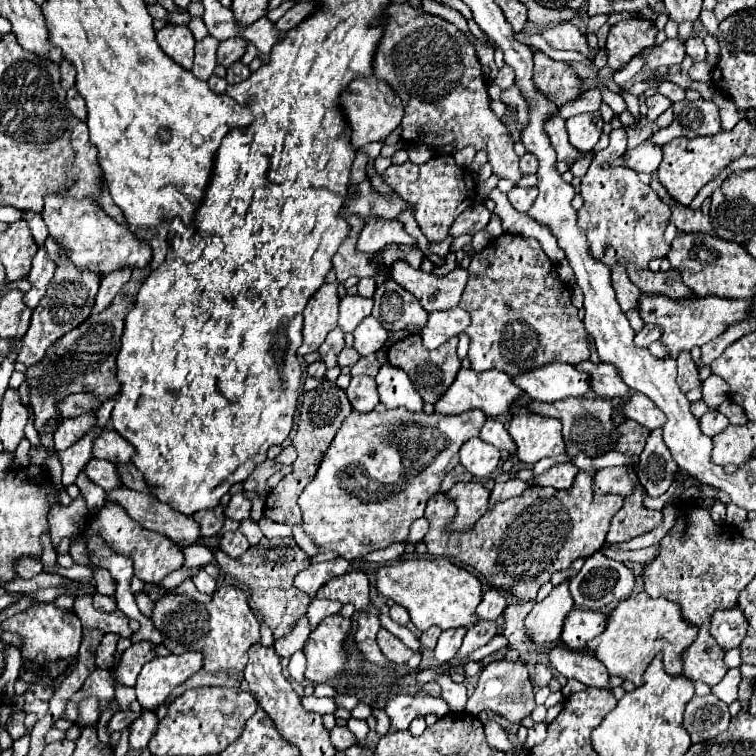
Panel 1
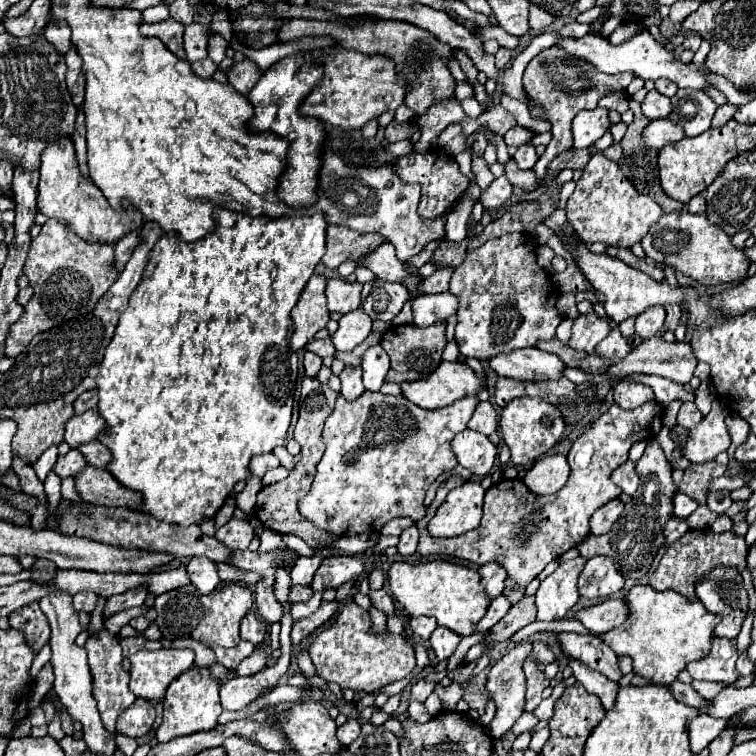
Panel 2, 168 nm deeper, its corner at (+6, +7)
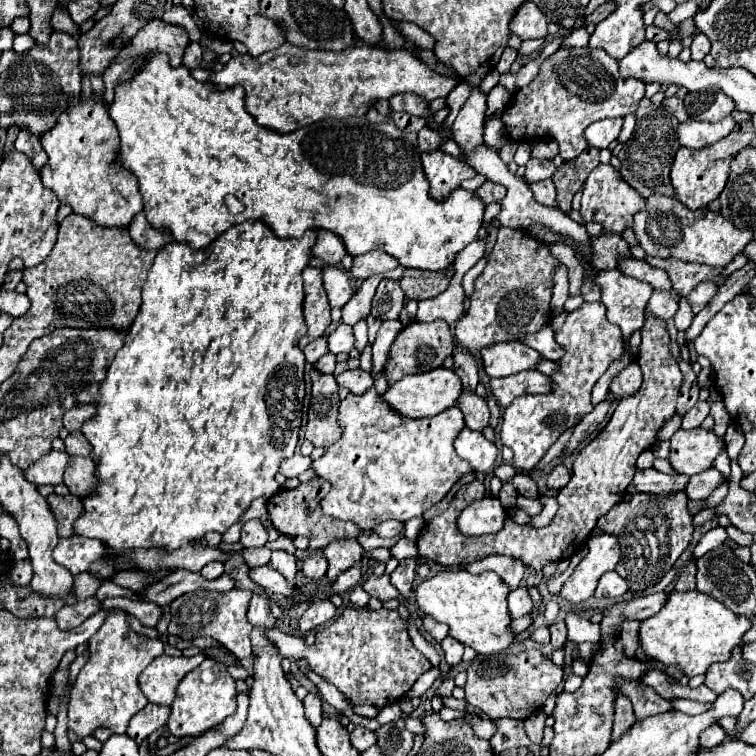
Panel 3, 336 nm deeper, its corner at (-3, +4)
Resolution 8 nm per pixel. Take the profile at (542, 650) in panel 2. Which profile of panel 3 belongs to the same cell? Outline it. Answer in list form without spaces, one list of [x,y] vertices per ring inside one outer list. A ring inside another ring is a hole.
[[[556,621],[550,625],[550,635],[552,635],[552,647],[554,649],[564,649],[566,645],[566,623]]]

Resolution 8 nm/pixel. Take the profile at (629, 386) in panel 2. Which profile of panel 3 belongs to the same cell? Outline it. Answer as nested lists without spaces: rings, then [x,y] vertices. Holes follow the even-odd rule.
[[[630,363],[618,377],[614,377],[610,391],[616,399],[622,399],[622,397],[638,393],[640,385],[642,385],[642,371],[636,363]]]

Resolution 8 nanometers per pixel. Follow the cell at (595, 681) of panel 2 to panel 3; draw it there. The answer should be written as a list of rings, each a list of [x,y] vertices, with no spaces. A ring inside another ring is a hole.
[[[616,693],[616,701],[614,701],[614,731],[612,731],[612,739],[620,737],[624,731],[630,729],[630,725],[636,721],[634,711],[632,711],[632,703],[628,701],[628,697],[624,697],[622,693]]]

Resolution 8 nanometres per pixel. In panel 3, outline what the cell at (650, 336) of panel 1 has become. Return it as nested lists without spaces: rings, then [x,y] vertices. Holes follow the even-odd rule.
[[[654,291],[652,299],[648,301],[648,307],[646,307],[646,313],[654,315],[656,319],[662,319],[662,321],[670,321],[676,311],[678,311],[678,303],[668,293],[658,293],[658,291]]]

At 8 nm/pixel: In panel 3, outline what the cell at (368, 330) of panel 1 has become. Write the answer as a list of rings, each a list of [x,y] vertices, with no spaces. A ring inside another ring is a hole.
[[[340,323],[338,329],[328,337],[328,349],[330,353],[350,353],[354,349],[352,327],[346,323]]]

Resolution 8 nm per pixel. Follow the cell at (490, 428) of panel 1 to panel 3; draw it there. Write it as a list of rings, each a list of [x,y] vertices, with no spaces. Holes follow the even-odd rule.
[[[462,393],[460,401],[458,401],[466,425],[474,431],[482,431],[484,427],[490,425],[490,409],[486,405],[484,399],[480,399],[476,393]]]

